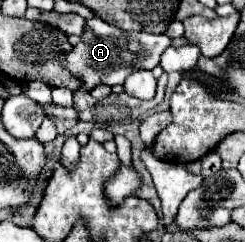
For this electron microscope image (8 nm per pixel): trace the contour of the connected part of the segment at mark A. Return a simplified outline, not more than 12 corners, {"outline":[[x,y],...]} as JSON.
{"outline":[[87,19],[63,57],[83,91],[159,65],[167,35]]}

